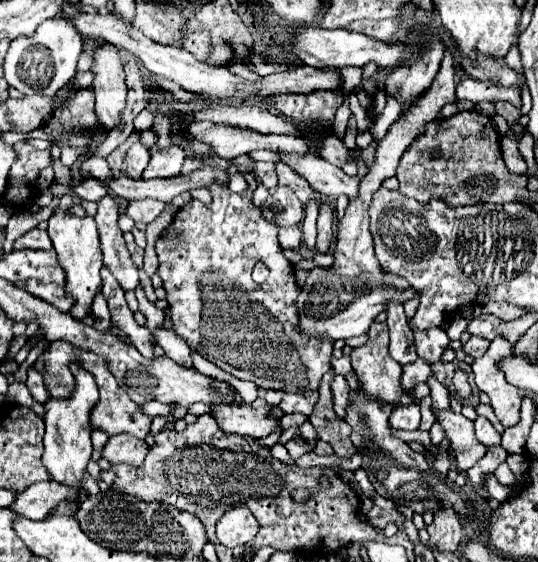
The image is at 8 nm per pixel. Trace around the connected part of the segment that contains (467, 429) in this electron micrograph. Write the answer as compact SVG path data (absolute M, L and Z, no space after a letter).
M442 410L436 420L442 424L446 436L452 442L456 470L468 472L486 454L486 446L474 436L474 422L452 410Z

